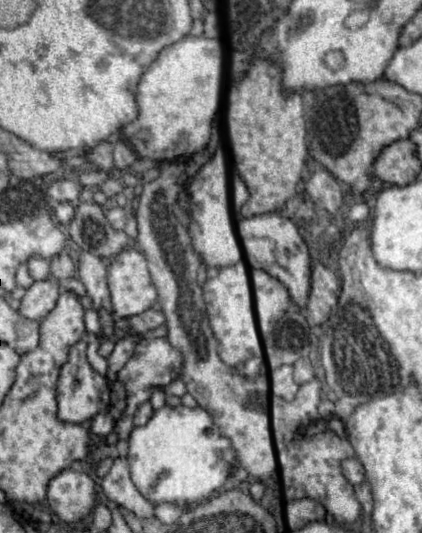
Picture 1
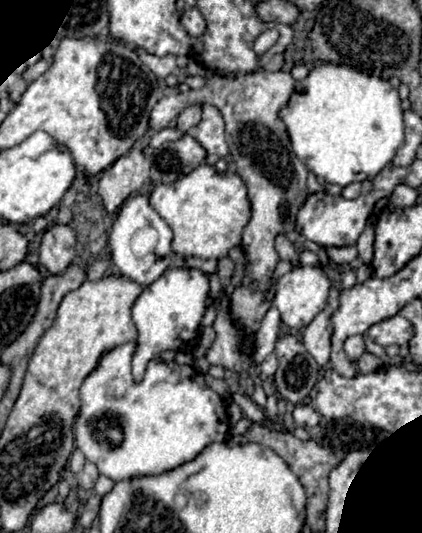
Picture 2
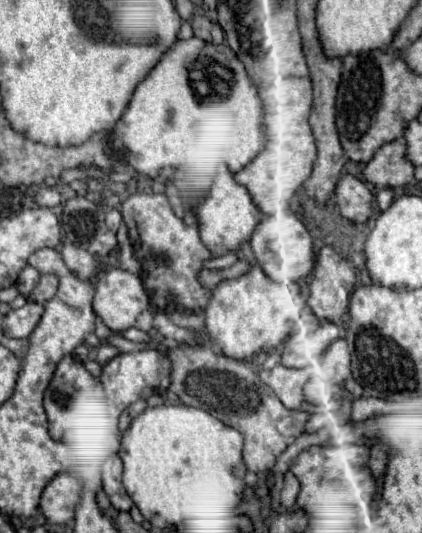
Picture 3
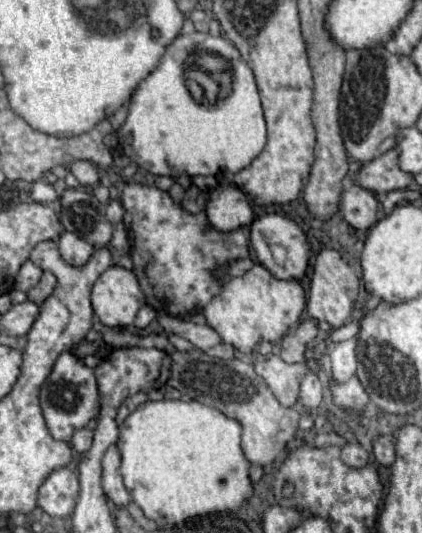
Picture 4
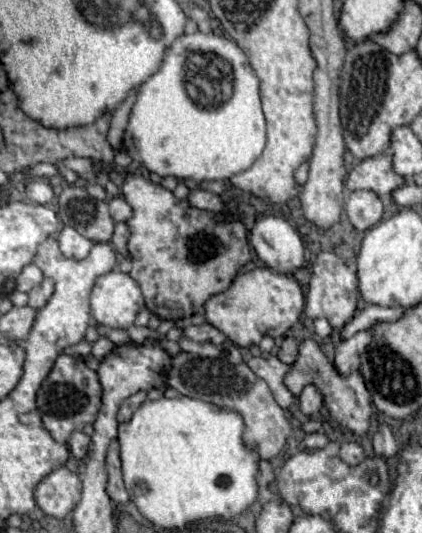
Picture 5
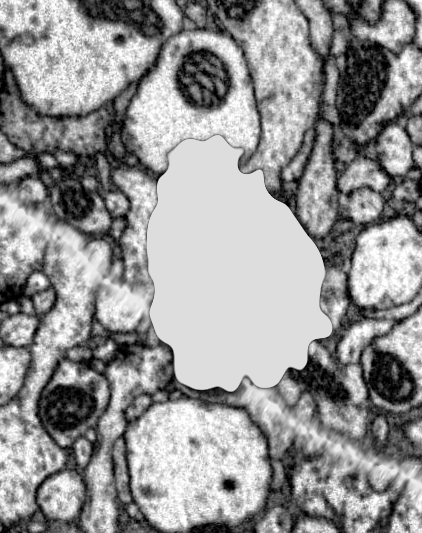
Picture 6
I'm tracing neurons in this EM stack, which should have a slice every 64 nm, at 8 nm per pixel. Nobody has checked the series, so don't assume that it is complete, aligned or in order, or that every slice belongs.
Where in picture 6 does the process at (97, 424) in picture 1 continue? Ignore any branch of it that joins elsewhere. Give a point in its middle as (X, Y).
(83, 449)

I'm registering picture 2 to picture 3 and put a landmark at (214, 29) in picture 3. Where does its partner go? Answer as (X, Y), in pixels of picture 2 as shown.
(77, 468)

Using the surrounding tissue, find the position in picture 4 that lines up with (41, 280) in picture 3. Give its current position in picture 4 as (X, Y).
(40, 275)

